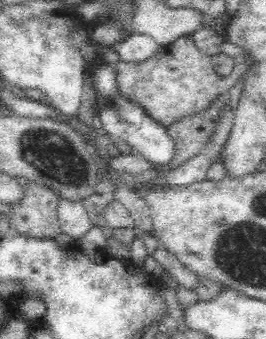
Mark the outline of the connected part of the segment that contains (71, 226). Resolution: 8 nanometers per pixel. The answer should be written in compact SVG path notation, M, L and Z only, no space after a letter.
M62 198L57 209L62 232L73 237L74 241L83 237L93 227L82 201Z

